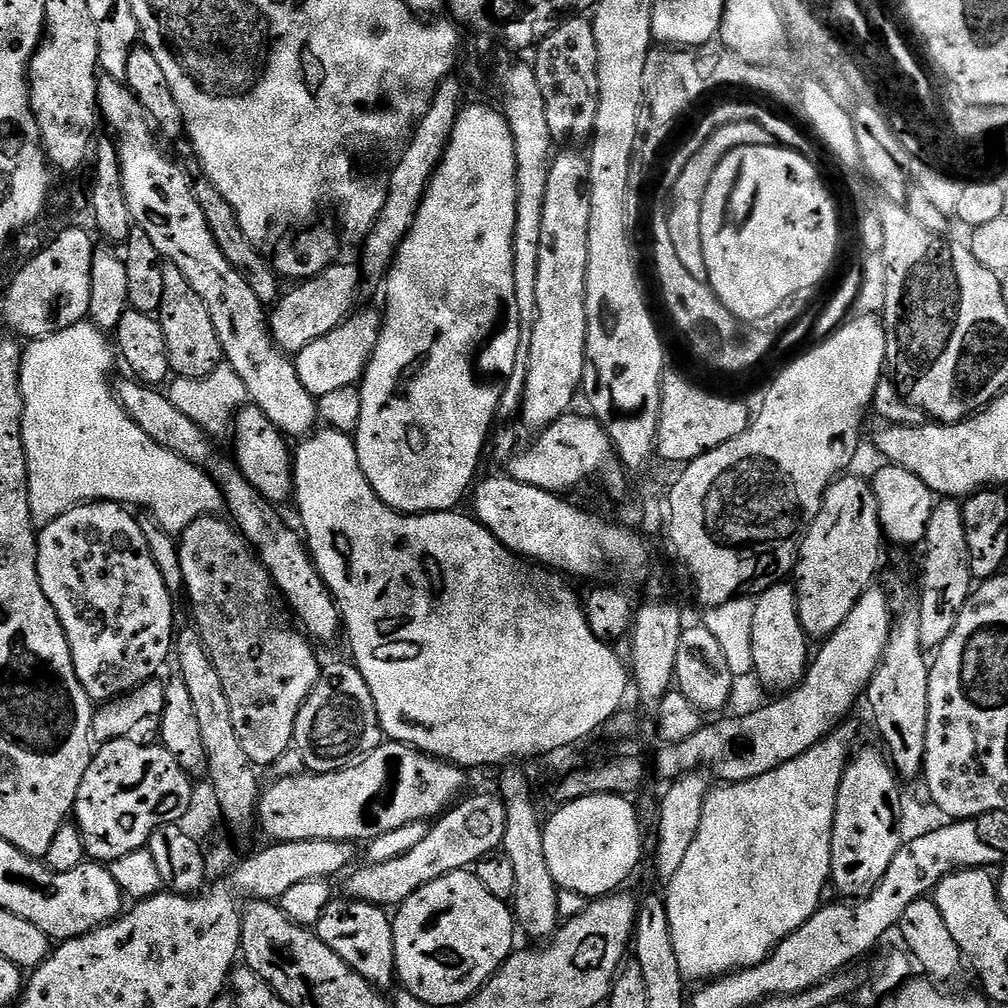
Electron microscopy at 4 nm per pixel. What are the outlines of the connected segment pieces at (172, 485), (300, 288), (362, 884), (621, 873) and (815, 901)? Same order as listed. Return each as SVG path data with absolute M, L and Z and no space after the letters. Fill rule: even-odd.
M81 322L33 339L29 344L32 345L24 348L20 381L24 395L22 434L28 459L33 524L43 526L54 522L54 518L85 502L115 502L121 506L137 504L137 509L152 513L162 530L179 534L199 516L214 516L224 508L220 488L203 468L158 446L120 405L112 381L112 367L116 360L118 364L118 352L105 329L92 322Z
M333 262L327 268L323 268L316 276L311 276L309 280L299 281L292 289L285 291L275 304L271 305L267 313L268 328L272 332L272 341L286 354L295 354L310 346L322 334L330 334L338 325L344 323L353 311L352 306L356 302L356 291L359 293L362 288L362 273L355 263L340 264Z
M480 792L469 800L453 803L429 827L426 838L406 854L381 864L367 863L348 880L347 895L354 900L381 906L399 906L410 894L451 872L471 869L482 858L492 855L504 843L506 806L499 795ZM437 823L437 824L436 824ZM436 824L436 825L435 825Z
M620 794L583 796L580 800L561 803L560 809L549 820L547 817L543 825L546 866L550 866L557 889L573 892L576 896L588 896L584 898L599 898L617 891L623 880L631 878L644 854L644 832L640 829L640 816L628 800L631 799Z
M845 723L843 726L836 727L832 733L829 734L825 740L819 740L814 746L810 746L810 750L806 750L802 754L798 754L798 758L794 758L790 762L780 764L774 770L770 770L766 774L762 774L758 778L753 780L743 780L737 784L730 784L727 782L721 783L721 788L713 787L709 791L706 798L706 806L702 806L702 826L698 826L698 838L694 838L694 843L690 845L690 850L686 853L686 859L682 862L682 866L678 870L678 874L674 874L672 880L667 881L666 888L668 888L668 896L664 900L664 905L668 911L668 917L670 918L670 938L674 942L674 955L678 958L678 970L683 974L685 981L692 982L692 980L700 980L696 982L707 982L717 976L723 976L729 972L738 972L742 968L749 968L750 966L756 966L764 961L764 959L773 952L786 939L794 930L798 930L802 927L807 920L814 915L822 907L822 901L825 899L824 887L829 887L832 878L832 867L830 866L830 854L832 853L832 821L826 818L826 814L831 814L836 811L836 799L838 798L838 786L842 782L842 774L848 769L848 761L850 759L850 751L848 747L852 744L852 739L856 736L856 728L852 724Z

